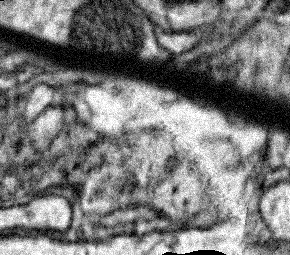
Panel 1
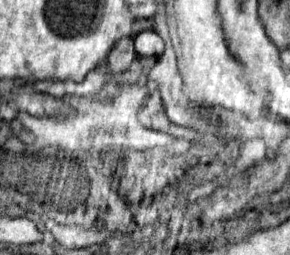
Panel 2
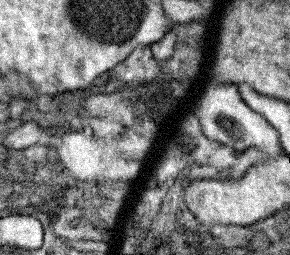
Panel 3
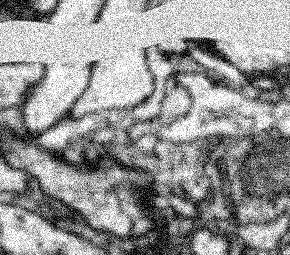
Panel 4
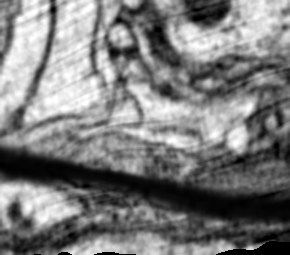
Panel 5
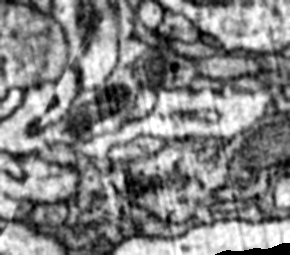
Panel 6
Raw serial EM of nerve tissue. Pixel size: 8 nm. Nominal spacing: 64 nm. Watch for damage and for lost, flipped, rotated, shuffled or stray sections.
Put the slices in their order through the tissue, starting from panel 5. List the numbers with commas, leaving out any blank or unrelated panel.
5, 4, 2, 6, 3, 1

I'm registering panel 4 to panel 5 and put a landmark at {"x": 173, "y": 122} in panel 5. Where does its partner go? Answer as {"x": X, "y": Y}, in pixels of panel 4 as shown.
{"x": 226, "y": 106}

